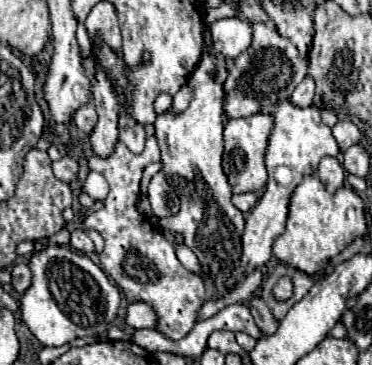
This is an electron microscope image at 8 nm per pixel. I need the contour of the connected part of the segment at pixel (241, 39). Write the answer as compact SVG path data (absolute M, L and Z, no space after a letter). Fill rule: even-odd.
M239 17L219 19L213 25L209 25L213 35L213 47L219 55L237 59L243 51L249 49L253 41L253 29L251 23Z

